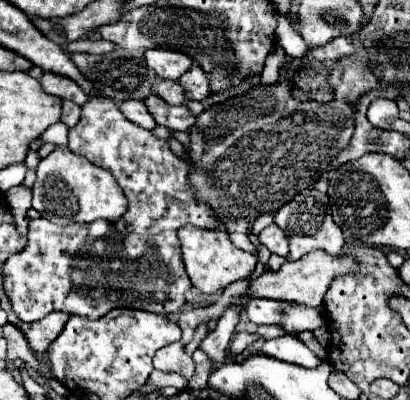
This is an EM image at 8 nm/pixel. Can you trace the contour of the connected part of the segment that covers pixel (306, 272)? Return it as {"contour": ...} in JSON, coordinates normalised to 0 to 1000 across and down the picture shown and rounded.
{"contour":[[[761,628],[746,643],[732,643],[727,653],[693,658],[678,678],[649,678],[629,698],[610,703],[610,743],[649,743],[649,748],[693,748],[693,753],[722,753],[746,768],[780,768],[790,733],[800,728],[800,713],[810,708],[810,693],[863,683],[873,673],[873,658],[859,643],[805,643],[795,628]]]}

